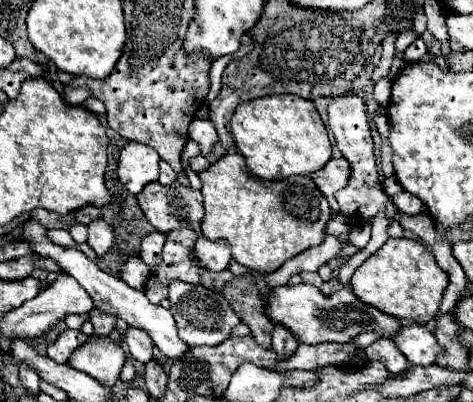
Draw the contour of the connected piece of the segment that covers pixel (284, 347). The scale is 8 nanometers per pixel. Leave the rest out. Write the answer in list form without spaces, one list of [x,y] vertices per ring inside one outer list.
[[[282,325],[274,327],[274,335],[272,335],[272,349],[276,351],[278,357],[290,357],[298,347],[298,341],[288,333],[288,329],[284,329]]]

